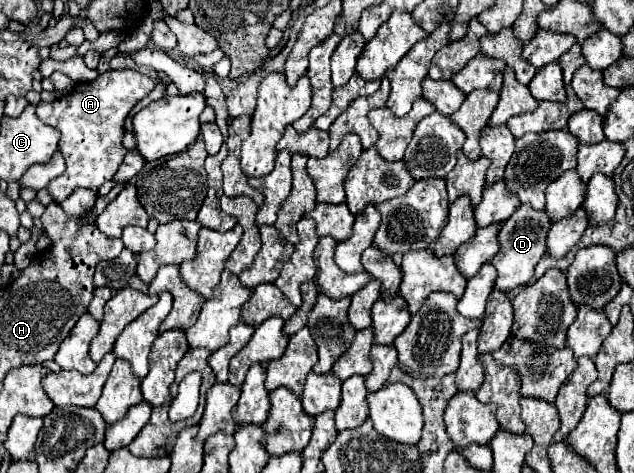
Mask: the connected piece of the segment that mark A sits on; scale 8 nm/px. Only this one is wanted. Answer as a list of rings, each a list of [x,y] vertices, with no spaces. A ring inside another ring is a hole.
[[[110,69],[96,81],[78,83],[78,87],[62,99],[36,105],[36,115],[44,123],[60,129],[62,133],[58,141],[58,151],[66,159],[66,171],[64,175],[52,179],[46,187],[56,203],[62,203],[78,187],[86,187],[96,193],[100,185],[104,185],[116,175],[116,169],[122,165],[124,155],[128,153],[122,145],[124,119],[128,117],[130,109],[154,89],[154,85],[156,83],[150,77],[138,71]]]

